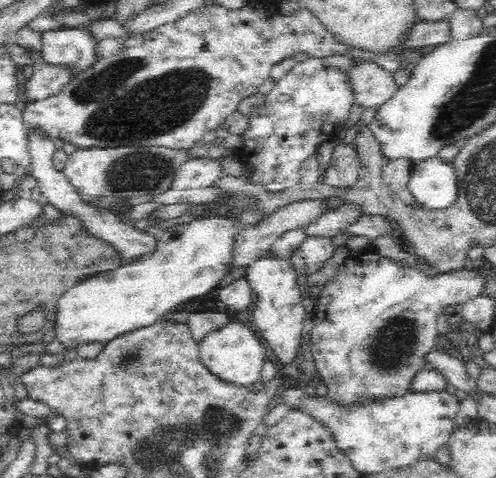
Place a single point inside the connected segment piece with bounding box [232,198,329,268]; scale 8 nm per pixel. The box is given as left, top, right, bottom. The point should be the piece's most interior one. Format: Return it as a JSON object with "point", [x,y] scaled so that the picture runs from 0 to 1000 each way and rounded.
{"point":[504,513]}

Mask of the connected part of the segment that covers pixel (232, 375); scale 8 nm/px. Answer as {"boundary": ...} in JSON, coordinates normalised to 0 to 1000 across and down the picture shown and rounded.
{"boundary":[[[462,672],[456,682],[423,695],[401,718],[403,751],[423,778],[454,799],[504,812],[512,808],[512,801],[528,795],[528,768],[544,743],[540,730],[532,728],[524,713],[522,701],[504,676]]]}

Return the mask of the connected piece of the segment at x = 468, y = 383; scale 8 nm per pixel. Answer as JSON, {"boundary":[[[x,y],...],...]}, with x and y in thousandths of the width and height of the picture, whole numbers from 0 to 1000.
{"boundary":[[[881,728],[867,736],[859,751],[861,759],[875,766],[907,805],[921,812],[923,820],[931,818],[946,826],[948,820],[966,816],[958,793],[944,785],[938,759],[927,757],[921,749]]]}

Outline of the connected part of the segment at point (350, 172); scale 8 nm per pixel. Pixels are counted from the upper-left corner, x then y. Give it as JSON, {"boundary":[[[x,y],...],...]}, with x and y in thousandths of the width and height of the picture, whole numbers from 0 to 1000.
{"boundary":[[[688,293],[673,305],[661,351],[647,372],[665,389],[704,391],[722,377],[724,356],[726,333],[718,318],[718,303],[698,301]]]}

